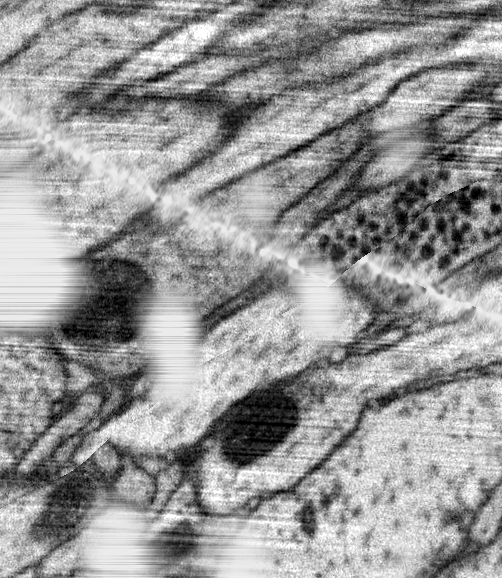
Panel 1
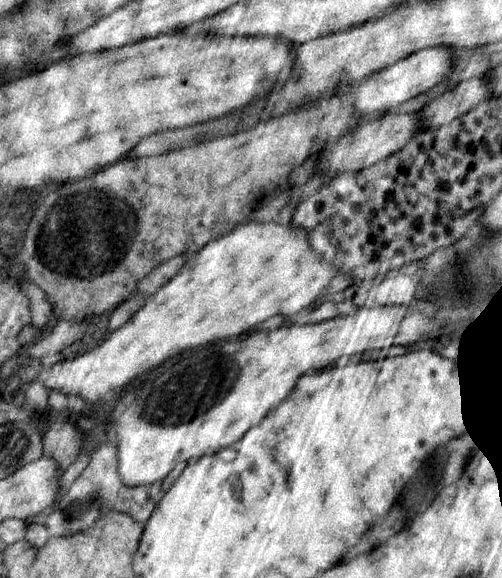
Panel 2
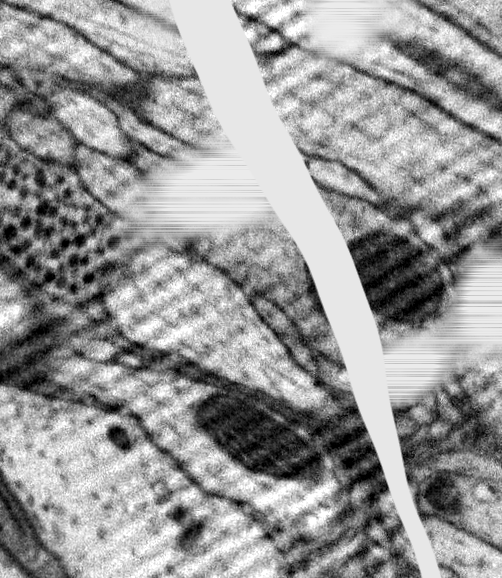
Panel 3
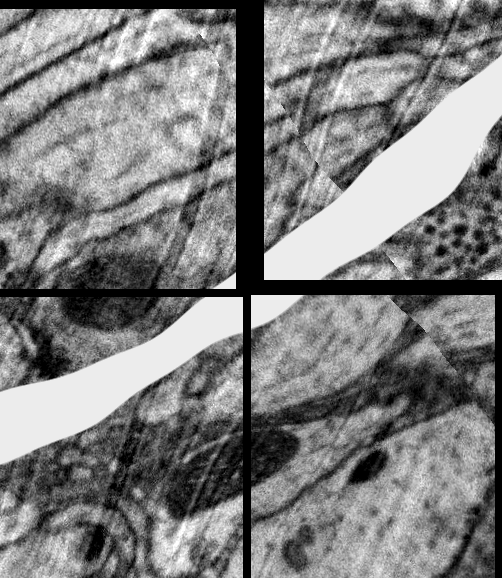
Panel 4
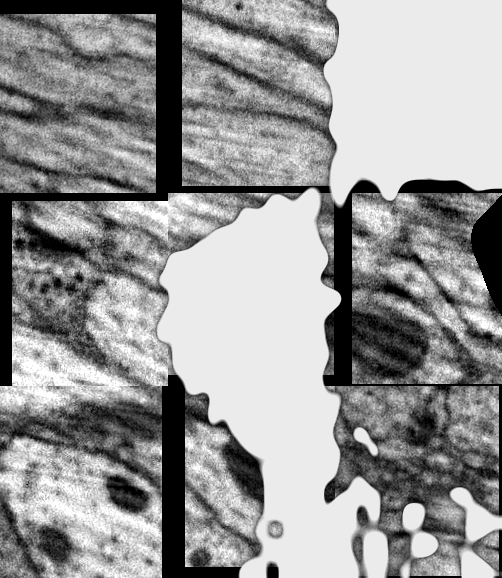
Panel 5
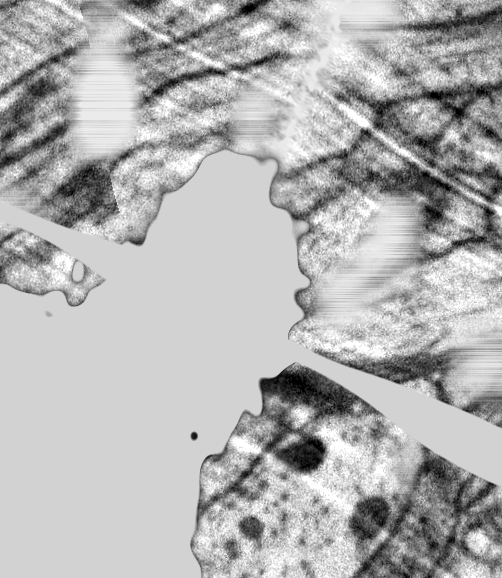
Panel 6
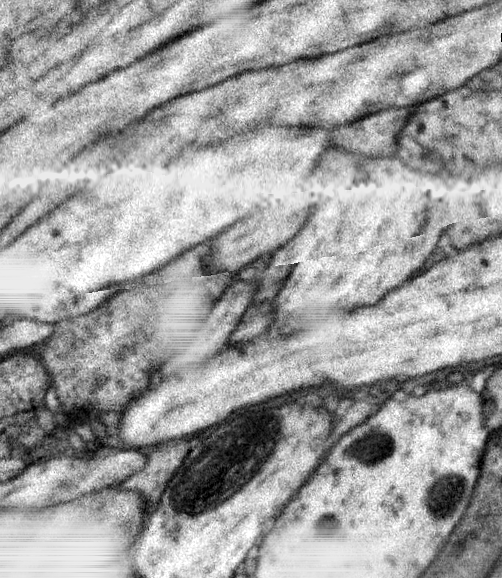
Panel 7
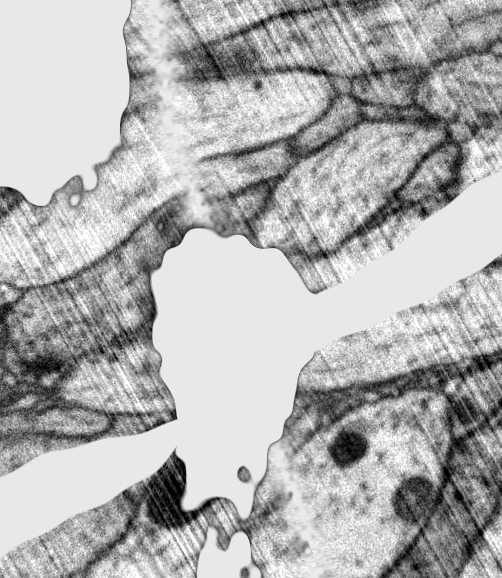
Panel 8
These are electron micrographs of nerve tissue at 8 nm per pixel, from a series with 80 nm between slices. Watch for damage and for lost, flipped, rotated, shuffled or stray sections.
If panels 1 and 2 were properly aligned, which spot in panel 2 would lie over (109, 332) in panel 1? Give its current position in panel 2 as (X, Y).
(89, 262)

